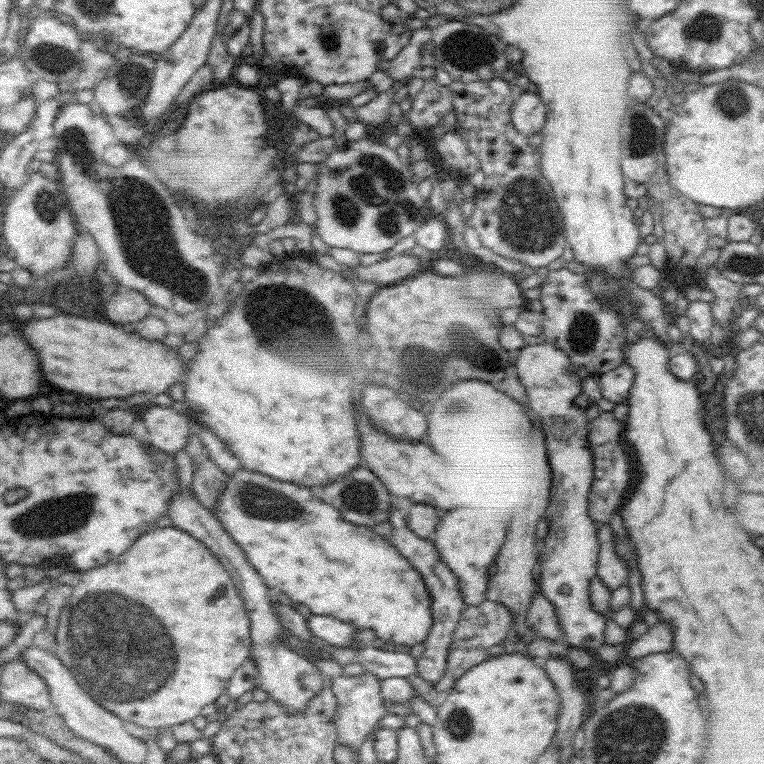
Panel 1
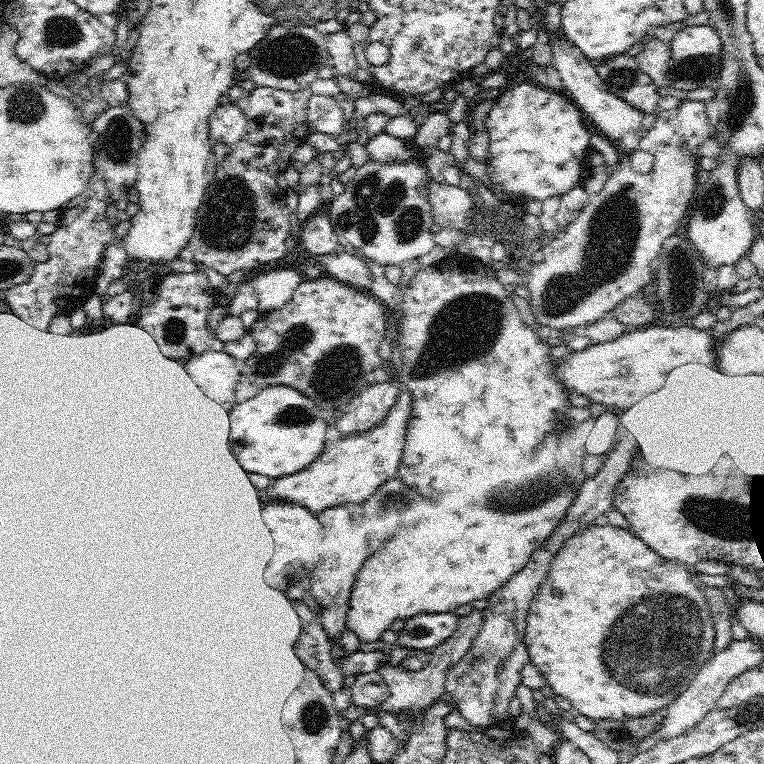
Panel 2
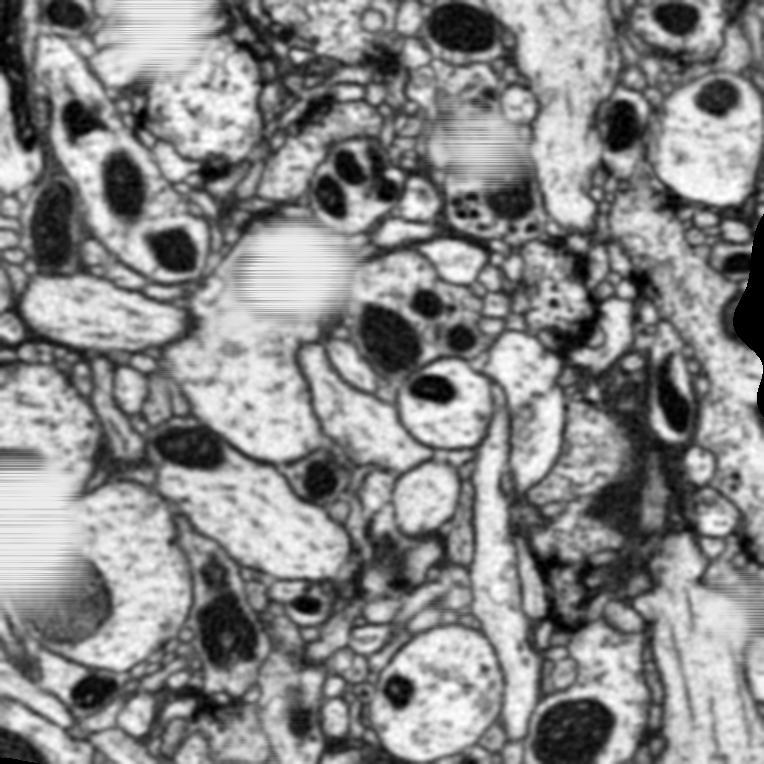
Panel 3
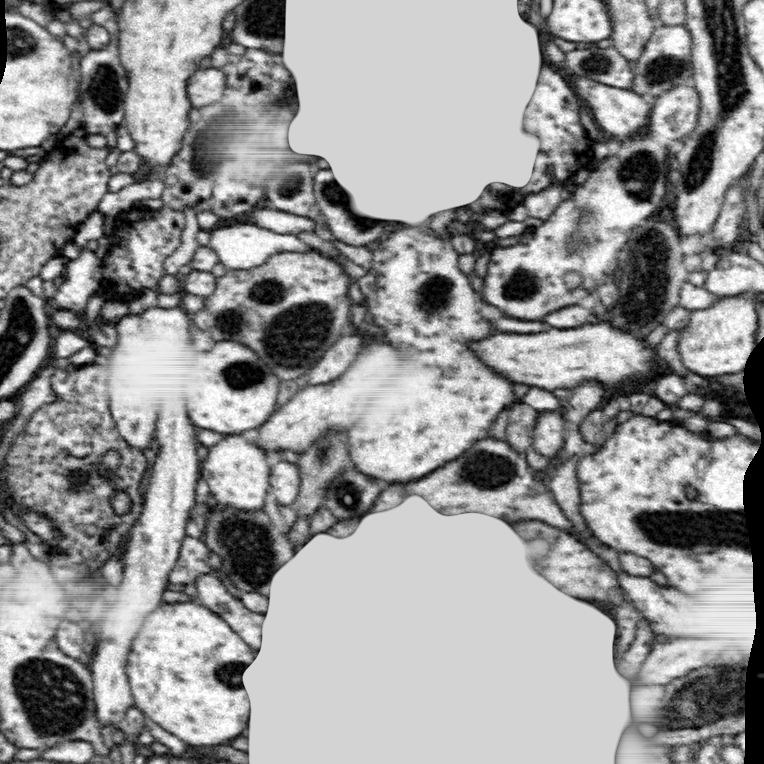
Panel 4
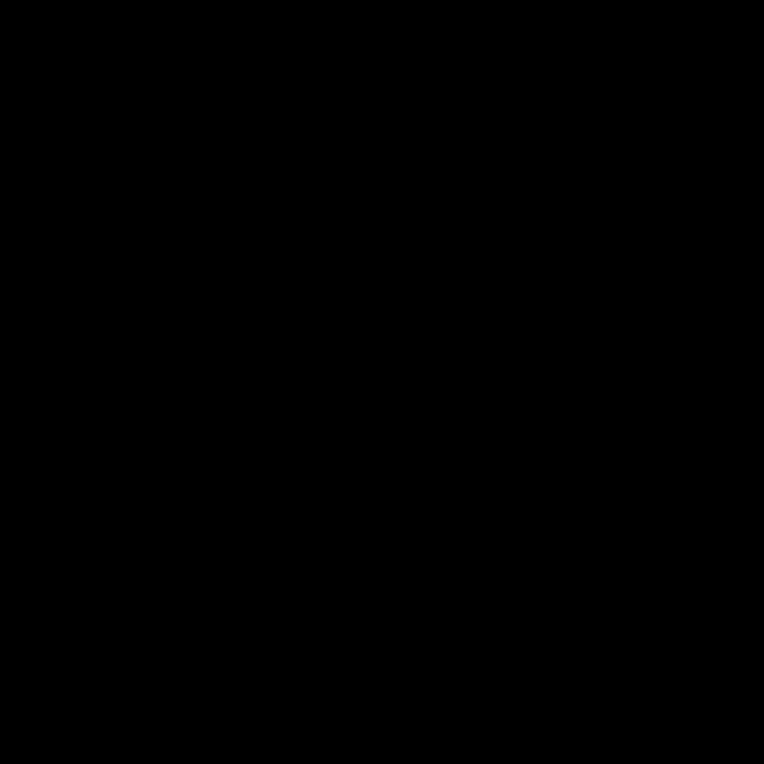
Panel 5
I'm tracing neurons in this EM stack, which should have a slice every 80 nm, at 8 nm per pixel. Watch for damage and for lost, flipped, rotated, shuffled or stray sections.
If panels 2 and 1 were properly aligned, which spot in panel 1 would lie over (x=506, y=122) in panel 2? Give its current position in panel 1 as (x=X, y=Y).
(x=249, y=118)

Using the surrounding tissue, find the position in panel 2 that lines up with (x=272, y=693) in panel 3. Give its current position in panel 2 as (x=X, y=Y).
(x=442, y=727)

